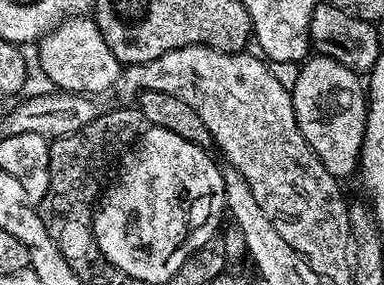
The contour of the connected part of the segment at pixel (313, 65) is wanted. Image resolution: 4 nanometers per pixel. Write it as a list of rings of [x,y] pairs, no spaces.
[[[321,55],[311,56],[301,62],[290,98],[294,104],[296,123],[312,151],[324,163],[332,176],[345,179],[358,166],[358,155],[362,152],[362,140],[366,130],[366,107],[368,104],[364,85],[359,74],[344,67],[336,59]]]

